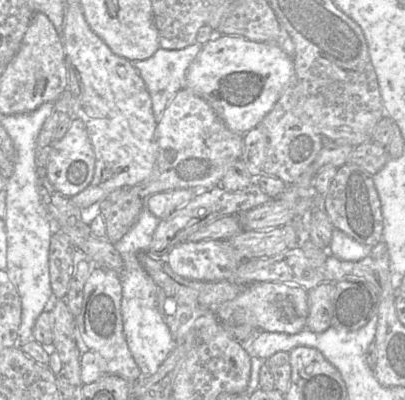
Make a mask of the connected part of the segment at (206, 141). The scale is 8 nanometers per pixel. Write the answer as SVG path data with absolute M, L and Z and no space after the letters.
M185 87L179 90L176 93L176 95L172 98L167 108L164 110L160 121L157 124L156 137L157 137L157 143L158 143L158 154L157 154L157 159L156 159L156 163L152 174L150 175L150 177L148 177L141 183L138 183L137 185L134 185L131 187L123 187L123 188L128 189L130 193L136 194L137 196L145 200L148 196L154 193L163 192L167 190L181 189L181 188L192 189L192 190L207 190L213 186L221 185L221 180L223 178L223 175L227 166L231 164L233 161L241 158L242 150L243 150L243 136L244 135L230 130L225 125L223 120L216 114L214 109L209 105L207 101L205 101L203 98L196 95L189 88Z

